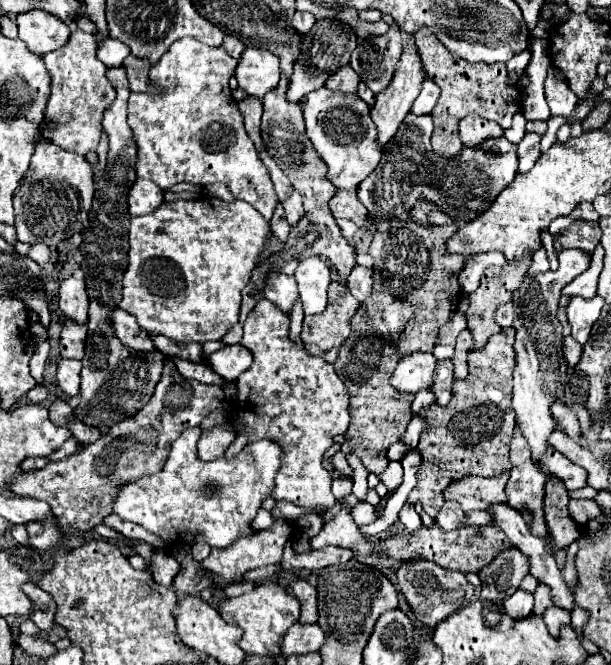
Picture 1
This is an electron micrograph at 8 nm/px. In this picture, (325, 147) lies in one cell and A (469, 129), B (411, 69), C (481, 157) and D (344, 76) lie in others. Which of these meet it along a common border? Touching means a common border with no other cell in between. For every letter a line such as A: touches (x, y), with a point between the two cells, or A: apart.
A: apart
B: touches (375, 127)
C: touches (375, 168)
D: touches (339, 91)

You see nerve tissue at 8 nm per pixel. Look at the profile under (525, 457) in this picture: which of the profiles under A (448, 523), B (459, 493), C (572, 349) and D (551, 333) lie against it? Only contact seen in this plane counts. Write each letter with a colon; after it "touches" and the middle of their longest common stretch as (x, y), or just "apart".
A: apart
B: touches (505, 488)
C: apart
D: touches (528, 444)

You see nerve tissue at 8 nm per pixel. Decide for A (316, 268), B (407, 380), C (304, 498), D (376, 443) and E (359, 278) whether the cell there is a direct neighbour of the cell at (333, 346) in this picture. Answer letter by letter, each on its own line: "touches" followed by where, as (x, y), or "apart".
A: touches (325, 306)
B: apart
C: touches (317, 355)
D: touches (349, 333)
E: touches (351, 293)

